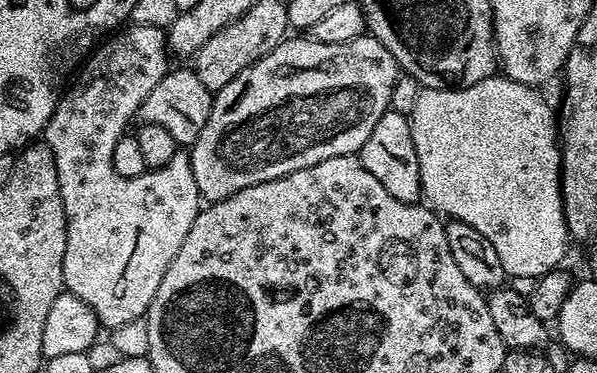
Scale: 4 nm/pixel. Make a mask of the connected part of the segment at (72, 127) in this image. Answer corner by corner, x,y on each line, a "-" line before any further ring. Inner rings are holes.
132,24
114,32
84,60
80,71
72,80
74,82
71,81
63,91
67,99
63,99
63,103
57,103
43,130
43,144
51,147
51,155
55,155
59,195
63,199
65,212
67,247
63,255
63,285
68,292
83,299
83,303
87,303
87,307
95,311
98,322
104,328
106,325
106,330
109,331
118,329
123,323
142,320
149,312
151,299
155,299
155,291
159,291
159,283
163,283
163,275
167,267
171,267
171,259
179,255
179,247
183,247
187,231
191,231
197,214
203,208
203,198
195,183
195,171
191,171
188,152
178,151
165,166
134,177
117,174
115,167
109,169
109,109
101,109
101,73
93,73
89,81
85,81
85,75
93,61
103,51
113,47
127,47
129,57
125,59
125,63
135,65
133,109
139,112
140,105
168,73
171,63
167,57
169,48
166,32
157,26
-
135,31
139,31
139,39
133,37

